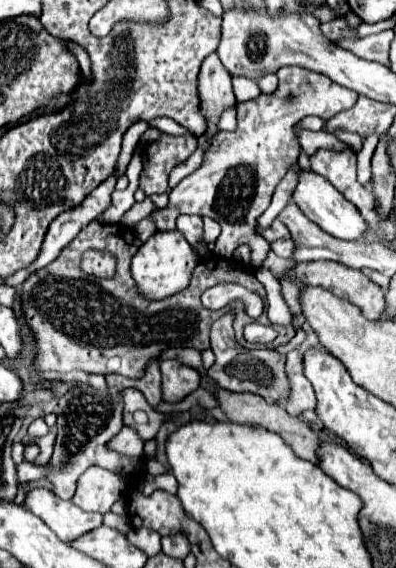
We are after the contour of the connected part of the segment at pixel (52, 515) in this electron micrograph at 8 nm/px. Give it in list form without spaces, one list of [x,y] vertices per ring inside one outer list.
[[[32,489],[24,503],[36,517],[40,517],[64,543],[72,543],[78,535],[102,525],[100,513],[86,513],[72,501],[62,501],[50,489]]]

